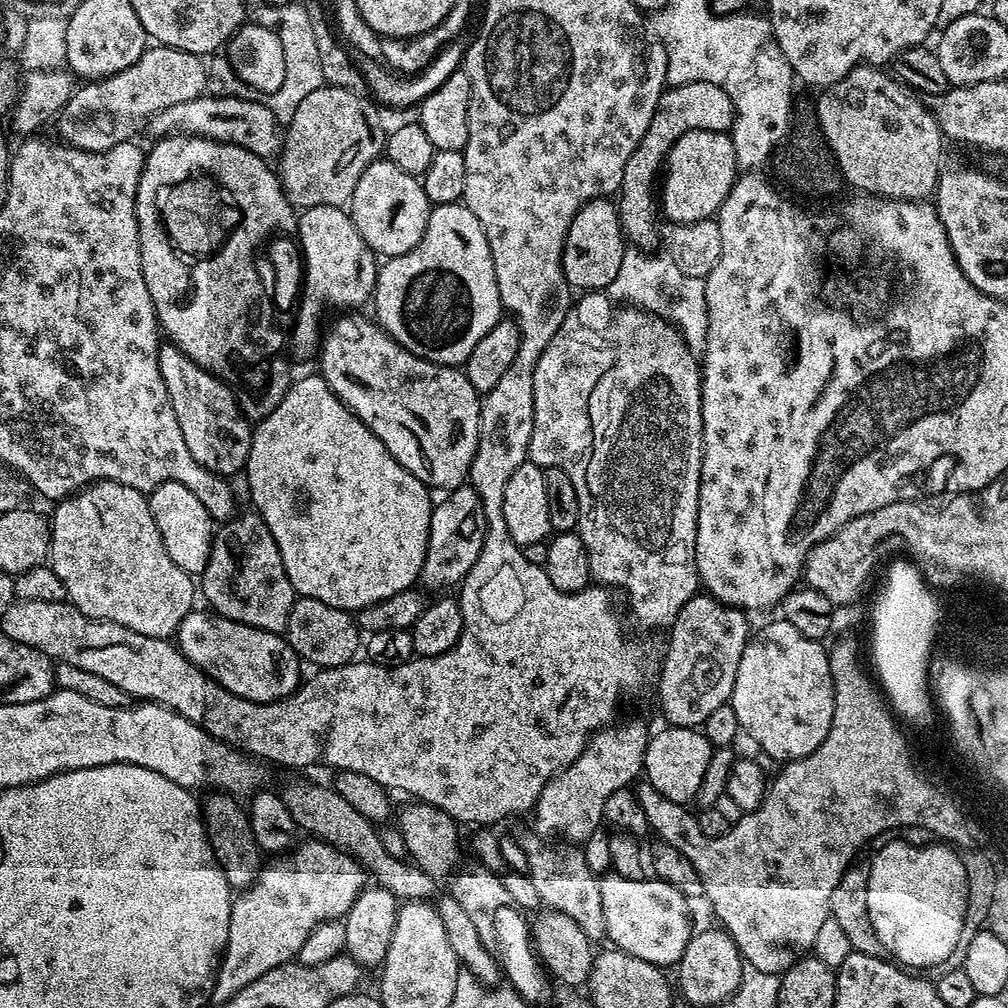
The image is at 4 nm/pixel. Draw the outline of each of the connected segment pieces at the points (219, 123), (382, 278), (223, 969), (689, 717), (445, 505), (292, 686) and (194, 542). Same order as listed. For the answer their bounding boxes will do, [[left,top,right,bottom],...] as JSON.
[[150,94,284,162],[374,202,502,365],[210,838,366,1006],[660,594,750,729],[419,486,486,590],[174,610,302,702],[148,482,214,574]]

